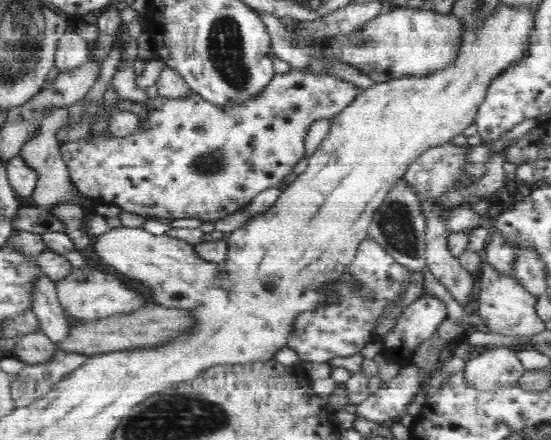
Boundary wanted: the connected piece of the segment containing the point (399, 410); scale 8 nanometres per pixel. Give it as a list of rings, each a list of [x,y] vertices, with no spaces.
[[[407,362],[401,367],[396,377],[382,384],[375,393],[355,408],[358,418],[388,424],[406,413],[406,405],[414,401],[420,389],[422,375],[418,365]]]

